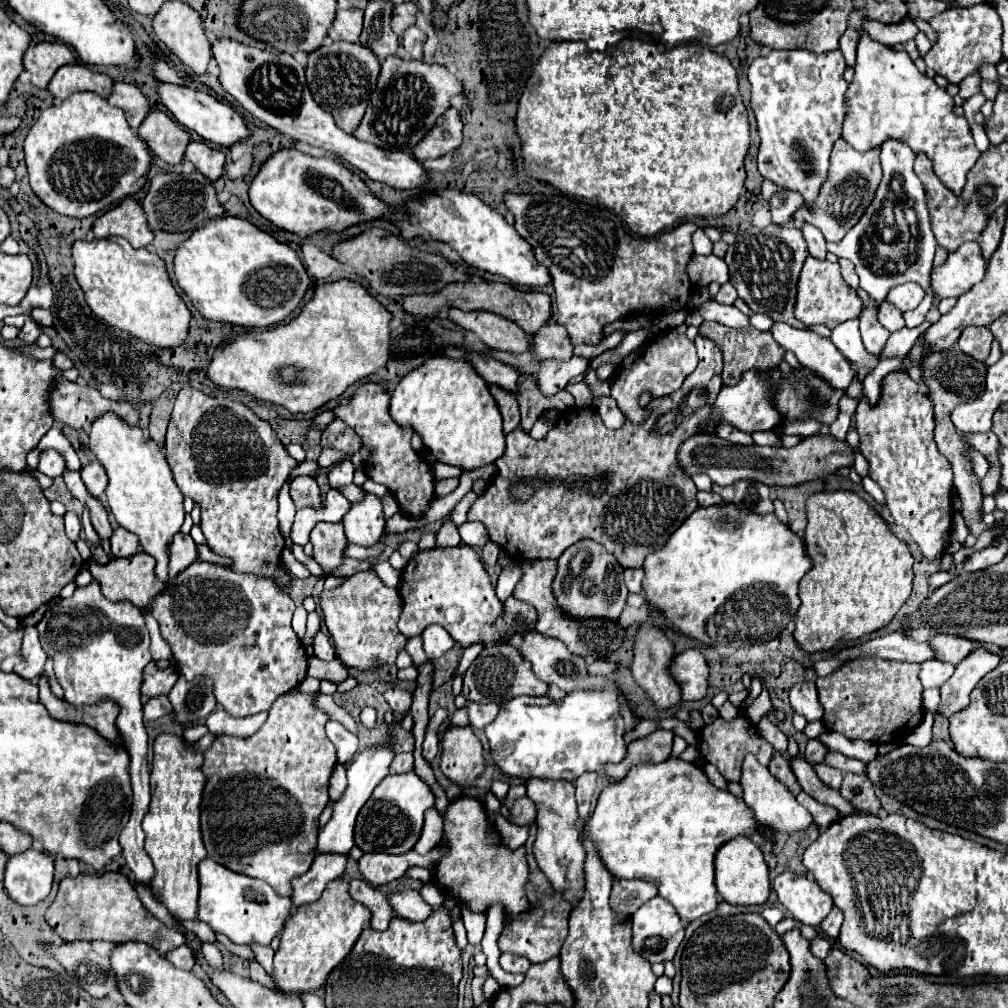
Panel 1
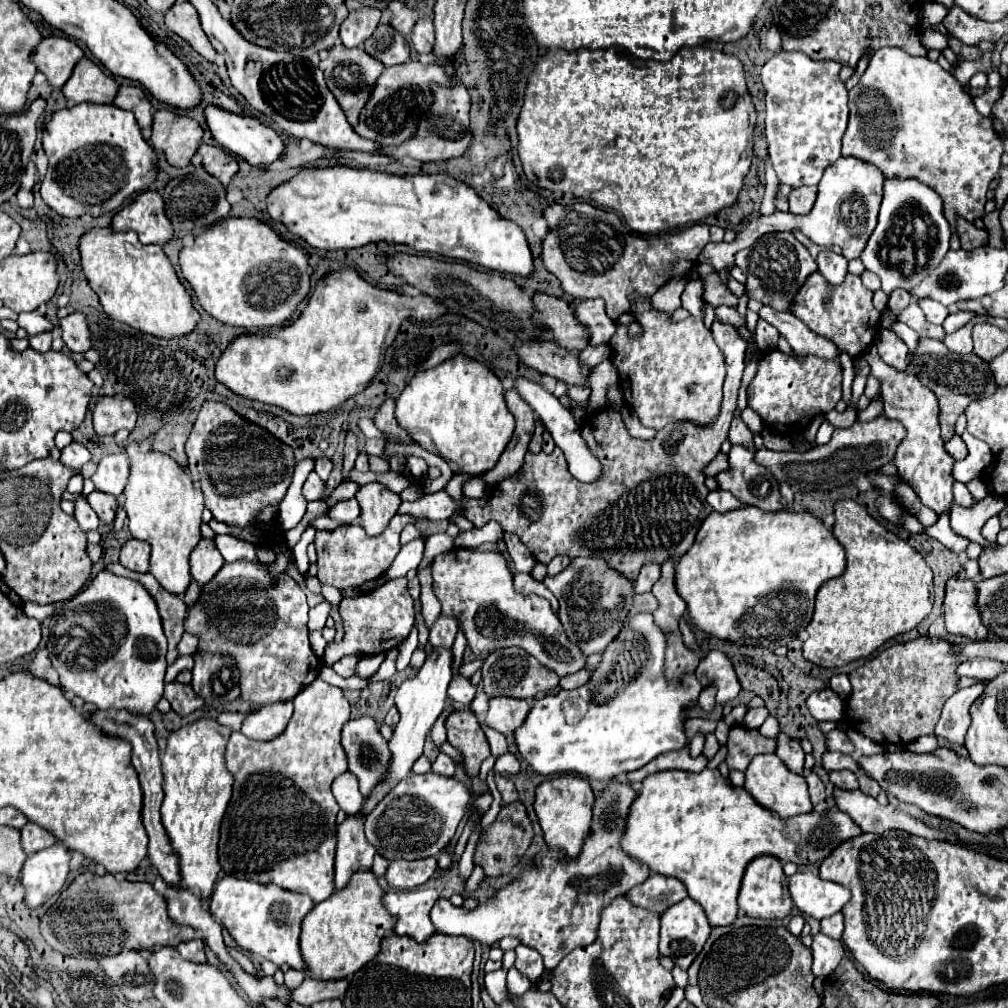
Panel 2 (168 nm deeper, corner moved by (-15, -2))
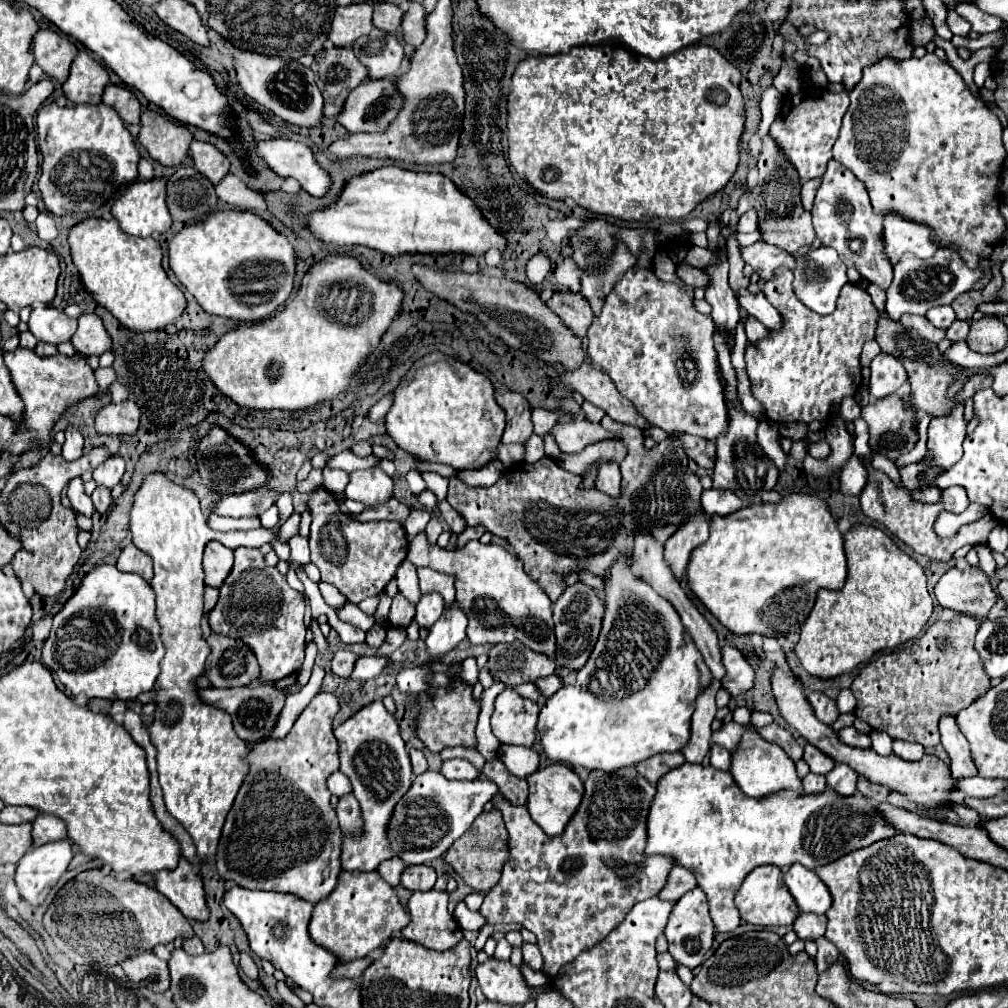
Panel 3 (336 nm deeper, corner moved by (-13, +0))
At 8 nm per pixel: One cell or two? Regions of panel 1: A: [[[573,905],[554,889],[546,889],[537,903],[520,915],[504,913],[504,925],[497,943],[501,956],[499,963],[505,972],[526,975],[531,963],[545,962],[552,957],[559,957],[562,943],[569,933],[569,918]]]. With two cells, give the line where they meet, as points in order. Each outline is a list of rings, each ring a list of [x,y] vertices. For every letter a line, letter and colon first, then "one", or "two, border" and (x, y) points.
A: two, border (501, 954), (504, 951), (519, 953), (530, 963)

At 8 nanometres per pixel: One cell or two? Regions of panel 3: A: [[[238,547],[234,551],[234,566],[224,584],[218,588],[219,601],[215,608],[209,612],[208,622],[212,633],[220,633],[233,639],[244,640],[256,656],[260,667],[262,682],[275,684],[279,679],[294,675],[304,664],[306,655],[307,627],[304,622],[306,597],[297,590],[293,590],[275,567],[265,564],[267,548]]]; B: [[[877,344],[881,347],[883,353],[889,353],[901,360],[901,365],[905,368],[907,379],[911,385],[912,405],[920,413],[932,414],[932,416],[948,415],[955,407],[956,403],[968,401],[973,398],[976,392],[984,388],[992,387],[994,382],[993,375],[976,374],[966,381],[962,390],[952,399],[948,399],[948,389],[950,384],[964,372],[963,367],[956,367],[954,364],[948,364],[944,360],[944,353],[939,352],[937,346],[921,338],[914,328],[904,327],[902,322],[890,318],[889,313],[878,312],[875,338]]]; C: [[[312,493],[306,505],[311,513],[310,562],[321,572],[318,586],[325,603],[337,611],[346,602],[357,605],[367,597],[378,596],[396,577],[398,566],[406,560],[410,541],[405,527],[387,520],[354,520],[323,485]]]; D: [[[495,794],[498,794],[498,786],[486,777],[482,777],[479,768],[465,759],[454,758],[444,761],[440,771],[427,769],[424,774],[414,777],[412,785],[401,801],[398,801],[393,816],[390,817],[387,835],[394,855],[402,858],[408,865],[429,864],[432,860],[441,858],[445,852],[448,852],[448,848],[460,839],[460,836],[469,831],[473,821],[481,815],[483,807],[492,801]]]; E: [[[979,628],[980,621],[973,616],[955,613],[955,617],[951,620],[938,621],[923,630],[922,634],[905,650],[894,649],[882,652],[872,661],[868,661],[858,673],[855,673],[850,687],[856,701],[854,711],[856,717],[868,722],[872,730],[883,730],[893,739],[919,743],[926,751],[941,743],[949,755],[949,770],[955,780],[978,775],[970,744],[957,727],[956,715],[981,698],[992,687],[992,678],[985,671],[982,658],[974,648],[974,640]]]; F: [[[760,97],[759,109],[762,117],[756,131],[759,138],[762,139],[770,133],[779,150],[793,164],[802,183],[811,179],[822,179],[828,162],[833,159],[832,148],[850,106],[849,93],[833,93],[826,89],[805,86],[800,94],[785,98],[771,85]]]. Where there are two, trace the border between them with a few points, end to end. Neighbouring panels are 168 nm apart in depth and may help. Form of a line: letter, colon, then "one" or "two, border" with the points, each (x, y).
A: one
B: one
C: two, border (321, 581), (335, 586), (348, 601)
D: two, border (439, 771), (449, 779), (471, 780), (481, 776)
E: two, border (955, 717), (945, 714), (938, 721), (940, 742)
F: two, border (785, 98), (778, 114), (769, 127), (769, 132)

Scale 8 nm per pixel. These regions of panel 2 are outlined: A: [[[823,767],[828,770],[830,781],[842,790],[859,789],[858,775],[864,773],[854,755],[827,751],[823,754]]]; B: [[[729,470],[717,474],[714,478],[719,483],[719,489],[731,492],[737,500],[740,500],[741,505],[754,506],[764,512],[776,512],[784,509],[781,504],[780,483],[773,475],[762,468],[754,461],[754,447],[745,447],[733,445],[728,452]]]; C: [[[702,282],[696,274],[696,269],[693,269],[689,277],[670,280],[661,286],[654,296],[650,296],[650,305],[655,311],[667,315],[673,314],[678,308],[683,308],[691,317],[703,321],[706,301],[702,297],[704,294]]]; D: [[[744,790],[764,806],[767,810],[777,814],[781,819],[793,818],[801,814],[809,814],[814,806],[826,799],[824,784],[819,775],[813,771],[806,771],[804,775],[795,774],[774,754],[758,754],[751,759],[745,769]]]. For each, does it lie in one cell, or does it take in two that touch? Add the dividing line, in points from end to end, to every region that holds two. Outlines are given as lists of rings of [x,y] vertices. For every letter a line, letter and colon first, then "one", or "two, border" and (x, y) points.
A: two, border (830, 773), (833, 770), (848, 769), (858, 774)
B: one
C: two, border (698, 277), (691, 279), (684, 286), (679, 297), (682, 307)
D: two, border (804, 775), (807, 793), (813, 806)

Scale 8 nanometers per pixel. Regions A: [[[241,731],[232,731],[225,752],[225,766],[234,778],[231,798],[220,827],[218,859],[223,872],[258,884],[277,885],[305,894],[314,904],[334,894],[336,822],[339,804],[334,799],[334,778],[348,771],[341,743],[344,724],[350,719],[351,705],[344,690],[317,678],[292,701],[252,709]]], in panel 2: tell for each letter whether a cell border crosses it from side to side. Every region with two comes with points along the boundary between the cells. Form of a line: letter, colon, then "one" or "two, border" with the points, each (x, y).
A: two, border (292, 701), (292, 713), (284, 729), (275, 737), (257, 740), (240, 732)

